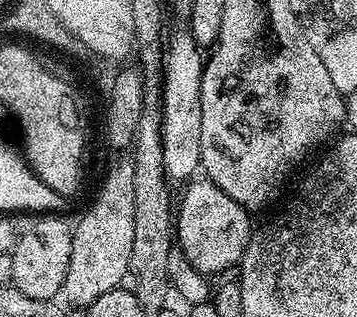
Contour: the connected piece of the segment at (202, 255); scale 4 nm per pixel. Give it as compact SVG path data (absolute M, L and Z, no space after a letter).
M189 181L183 187L184 195L180 200L178 198L178 205L174 210L174 238L185 253L186 260L198 274L212 276L230 269L231 266L232 269L239 267L240 258L252 239L254 225L248 219L251 218L249 211L238 204L238 200L230 200L230 196L222 192L222 188L210 181L196 181Z

